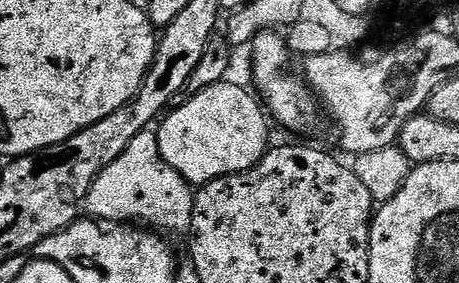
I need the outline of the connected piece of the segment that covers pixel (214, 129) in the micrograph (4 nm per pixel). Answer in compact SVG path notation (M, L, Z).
M226 79L186 96L180 104L170 108L156 126L163 159L175 167L190 186L200 187L220 177L247 171L258 165L270 148L271 121L262 102L243 86L231 82Z

